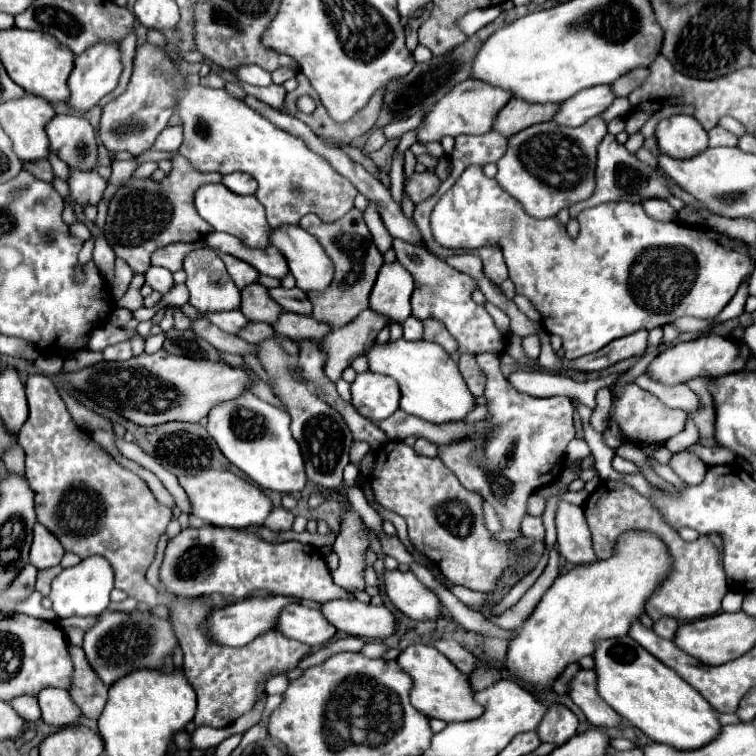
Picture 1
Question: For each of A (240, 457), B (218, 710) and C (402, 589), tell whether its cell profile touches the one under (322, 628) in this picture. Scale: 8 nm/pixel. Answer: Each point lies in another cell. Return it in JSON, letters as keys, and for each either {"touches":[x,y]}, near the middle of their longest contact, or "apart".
{"A":"apart","B":{"touches":[294,639]},"C":"apart"}

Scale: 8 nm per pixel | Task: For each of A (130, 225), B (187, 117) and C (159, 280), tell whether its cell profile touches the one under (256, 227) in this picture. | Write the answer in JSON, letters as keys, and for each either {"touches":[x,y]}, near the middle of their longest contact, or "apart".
{"A":{"touches":[197,209]},"B":{"touches":[264,211]},"C":"apart"}

